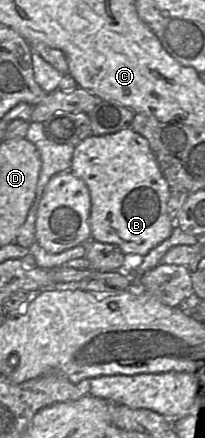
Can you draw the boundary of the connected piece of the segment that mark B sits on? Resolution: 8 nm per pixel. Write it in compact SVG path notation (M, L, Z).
M131 128L101 136L90 135L75 146L70 171L86 184L91 202L89 225L94 241L113 244L127 255L145 256L172 234L174 221L167 213L170 186L149 142Z

